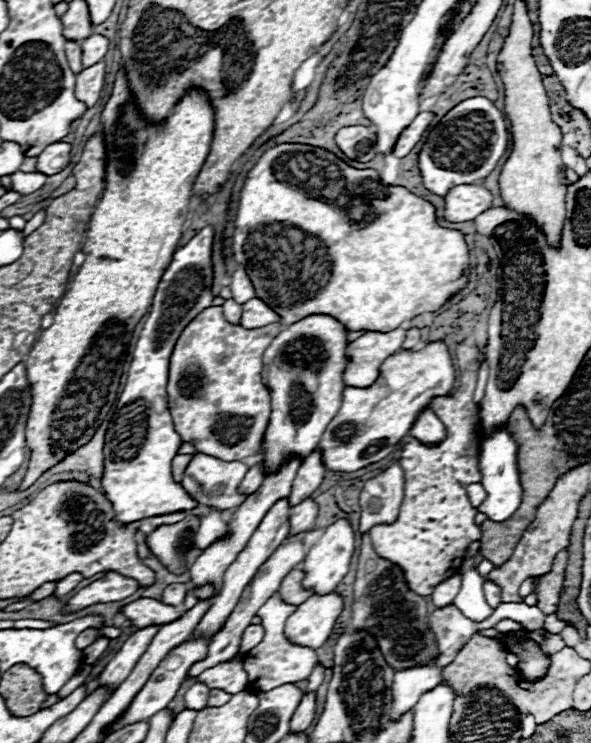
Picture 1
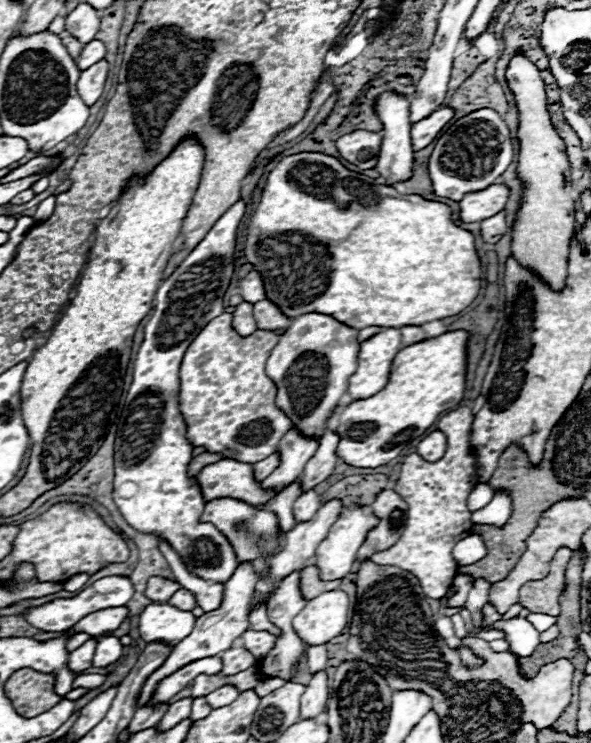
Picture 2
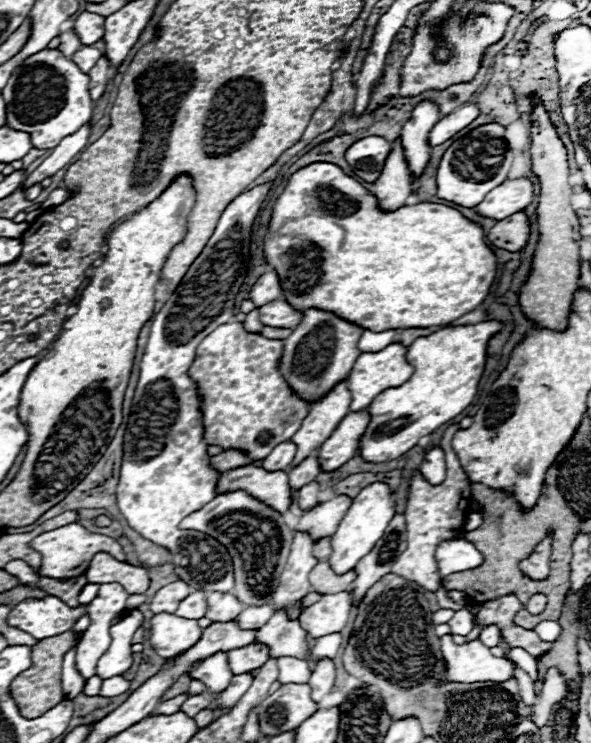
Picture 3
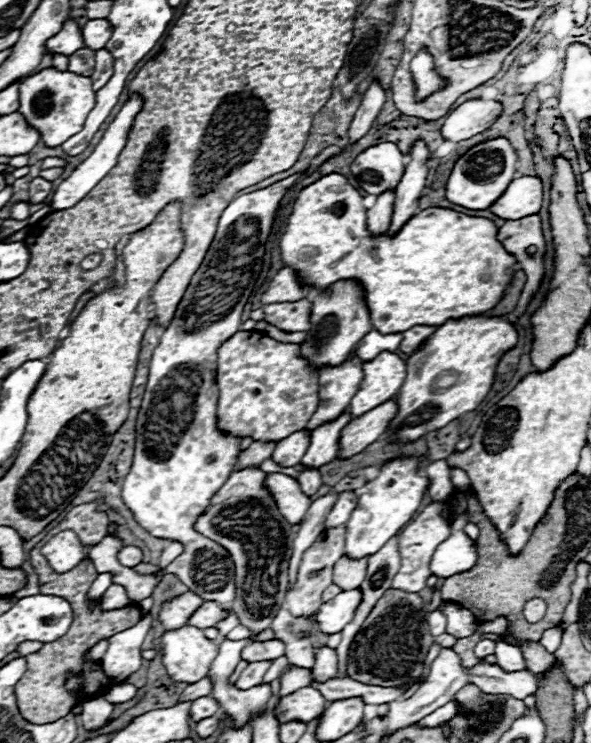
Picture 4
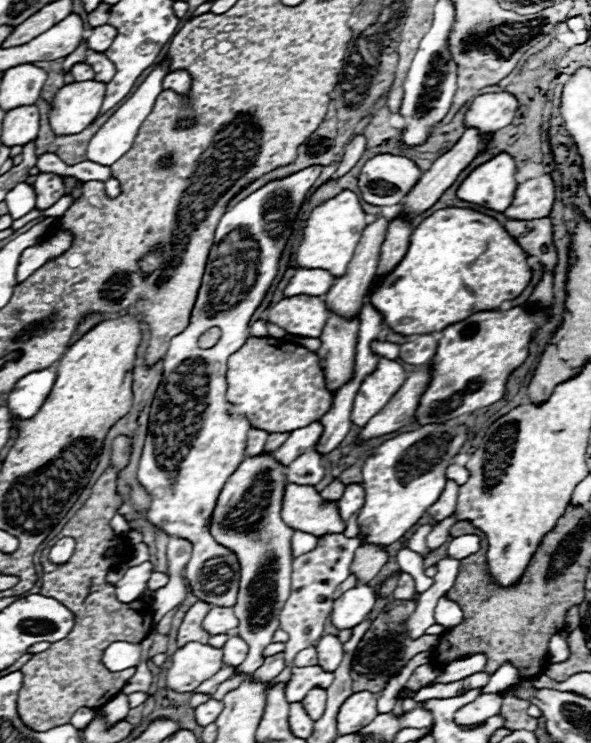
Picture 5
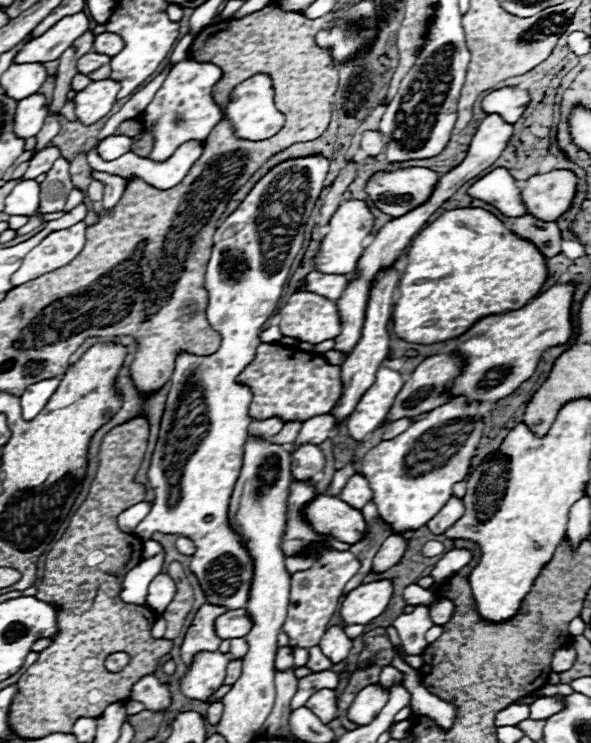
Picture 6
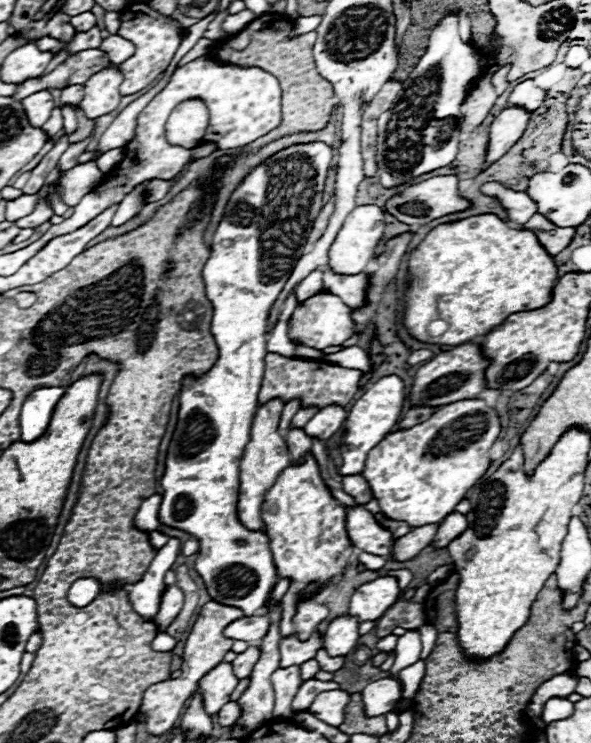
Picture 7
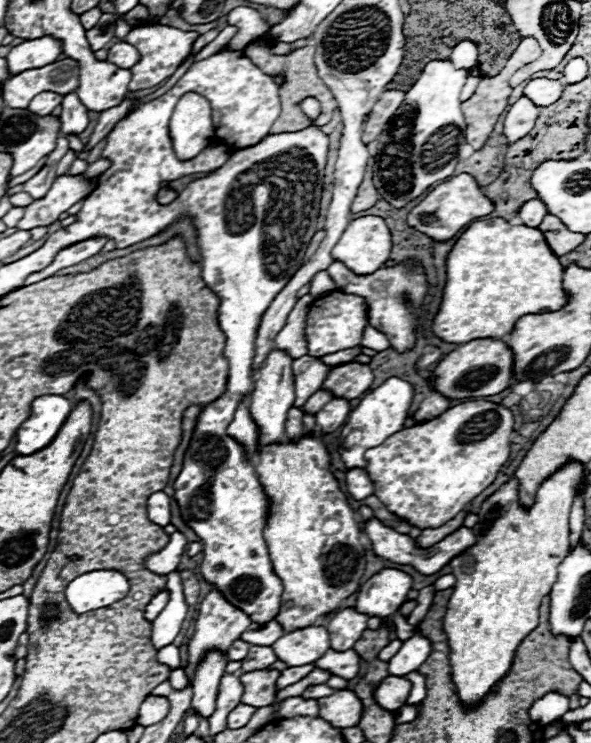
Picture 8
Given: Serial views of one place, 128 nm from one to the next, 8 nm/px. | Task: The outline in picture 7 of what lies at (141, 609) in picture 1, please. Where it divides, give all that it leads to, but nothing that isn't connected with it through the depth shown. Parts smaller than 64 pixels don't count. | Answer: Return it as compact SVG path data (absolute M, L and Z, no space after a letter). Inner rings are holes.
M222 662L214 670L210 670L198 684L198 690L202 690L206 712L210 716L218 714L218 708L222 708L226 702L230 702L230 694L234 692L238 684L238 678L232 672L232 664Z

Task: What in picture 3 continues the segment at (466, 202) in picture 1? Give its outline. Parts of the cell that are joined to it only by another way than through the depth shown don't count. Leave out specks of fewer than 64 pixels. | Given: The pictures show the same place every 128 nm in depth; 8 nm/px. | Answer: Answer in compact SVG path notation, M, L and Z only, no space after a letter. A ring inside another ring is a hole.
M528 178L506 180L502 186L494 188L474 210L482 216L502 220L514 212L526 210L526 206L534 200L534 184Z

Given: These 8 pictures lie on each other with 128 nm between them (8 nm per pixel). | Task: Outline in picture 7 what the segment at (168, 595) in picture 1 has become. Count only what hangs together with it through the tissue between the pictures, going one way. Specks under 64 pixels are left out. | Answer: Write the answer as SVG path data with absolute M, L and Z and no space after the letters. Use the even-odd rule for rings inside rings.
M246 616L232 622L224 632L232 640L244 640L250 644L260 644L270 628L270 616Z

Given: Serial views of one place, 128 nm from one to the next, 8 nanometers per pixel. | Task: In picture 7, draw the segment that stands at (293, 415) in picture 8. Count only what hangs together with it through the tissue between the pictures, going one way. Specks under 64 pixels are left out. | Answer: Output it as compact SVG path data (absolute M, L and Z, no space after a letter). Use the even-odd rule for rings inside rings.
M288 428L284 432L284 438L286 438L292 460L302 460L302 456L312 448L312 440L302 428Z

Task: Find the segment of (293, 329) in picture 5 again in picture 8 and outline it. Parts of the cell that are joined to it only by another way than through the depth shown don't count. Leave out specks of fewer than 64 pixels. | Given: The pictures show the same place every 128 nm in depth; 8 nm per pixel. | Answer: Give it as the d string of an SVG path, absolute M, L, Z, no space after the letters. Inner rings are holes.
M330 292L310 304L308 320L306 320L306 342L308 354L322 358L326 354L334 354L338 350L348 350L360 346L364 328L368 326L368 306L360 296L344 294L344 292Z

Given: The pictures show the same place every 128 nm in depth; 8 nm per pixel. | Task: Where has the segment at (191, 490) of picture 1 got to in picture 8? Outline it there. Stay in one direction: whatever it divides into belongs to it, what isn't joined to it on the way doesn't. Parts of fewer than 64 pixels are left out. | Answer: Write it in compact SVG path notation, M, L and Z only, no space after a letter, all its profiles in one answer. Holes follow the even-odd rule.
M376 518L366 522L366 536L370 538L376 556L386 558L386 560L390 560L390 562L394 562L394 564L408 564L408 566L416 568L416 570L418 570L420 574L424 574L424 576L432 576L432 574L440 572L452 558L456 558L458 554L462 554L462 550L466 550L468 546L474 546L474 542L476 542L474 532L468 530L466 526L462 526L462 528L458 528L454 534L446 536L442 542L438 542L438 544L434 544L434 546L430 546L430 548L420 548L420 546L416 546L416 540L414 540L414 538L411 538L408 534L400 534L400 532L384 526L384 524L382 524L380 520L376 520Z

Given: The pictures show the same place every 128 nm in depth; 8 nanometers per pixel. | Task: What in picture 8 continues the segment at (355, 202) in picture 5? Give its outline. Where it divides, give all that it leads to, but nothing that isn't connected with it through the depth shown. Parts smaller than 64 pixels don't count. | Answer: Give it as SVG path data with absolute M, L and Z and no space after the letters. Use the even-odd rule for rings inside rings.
M362 216L348 224L332 250L332 258L344 262L356 274L366 276L384 268L390 248L392 240L384 218Z

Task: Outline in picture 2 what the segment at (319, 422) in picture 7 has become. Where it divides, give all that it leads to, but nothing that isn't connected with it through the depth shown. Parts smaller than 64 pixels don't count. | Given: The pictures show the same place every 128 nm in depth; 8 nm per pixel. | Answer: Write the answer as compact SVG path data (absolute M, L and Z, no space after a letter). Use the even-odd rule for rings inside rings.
M274 452L274 454L270 454L268 458L256 462L256 464L254 464L254 478L256 478L256 480L264 480L266 476L270 476L270 474L278 468L278 464L280 464L280 454L278 454L278 452Z

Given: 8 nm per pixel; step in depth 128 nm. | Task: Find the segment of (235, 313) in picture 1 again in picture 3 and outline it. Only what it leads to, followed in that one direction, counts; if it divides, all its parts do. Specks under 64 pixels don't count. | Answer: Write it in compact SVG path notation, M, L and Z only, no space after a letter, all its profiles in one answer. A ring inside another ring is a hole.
M252 310L250 314L246 314L244 328L246 328L246 330L250 330L250 332L260 332L260 330L264 328L264 324L260 322L260 314L258 314L258 310Z

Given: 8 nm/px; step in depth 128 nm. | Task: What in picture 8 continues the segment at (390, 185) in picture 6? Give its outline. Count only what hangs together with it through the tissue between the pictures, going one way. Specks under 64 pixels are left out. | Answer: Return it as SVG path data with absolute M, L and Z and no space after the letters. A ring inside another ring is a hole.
M460 174L460 176L452 176L446 182L442 182L440 186L432 188L430 194L426 194L408 214L408 224L420 232L424 232L430 238L436 238L440 242L448 242L452 240L458 230L462 230L466 224L488 216L490 212L494 212L494 202L490 198L486 198L482 194L482 188L476 184L476 180L468 174Z

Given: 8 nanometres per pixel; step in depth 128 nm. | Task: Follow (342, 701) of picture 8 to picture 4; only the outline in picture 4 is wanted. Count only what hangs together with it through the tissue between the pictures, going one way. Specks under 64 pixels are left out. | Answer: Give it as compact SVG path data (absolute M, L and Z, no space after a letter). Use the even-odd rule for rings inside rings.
M300 688L294 694L280 698L280 706L276 712L282 724L288 720L310 722L322 714L324 706L326 706L326 700L316 688Z

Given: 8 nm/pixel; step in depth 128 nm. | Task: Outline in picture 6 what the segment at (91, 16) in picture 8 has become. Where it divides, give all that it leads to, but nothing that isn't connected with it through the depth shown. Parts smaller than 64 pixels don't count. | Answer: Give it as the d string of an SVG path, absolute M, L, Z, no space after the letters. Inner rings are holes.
M78 12L62 18L42 36L34 38L24 50L14 58L14 62L50 62L58 60L66 48L72 46L76 38L80 38L86 30L90 30L90 16L86 12Z

